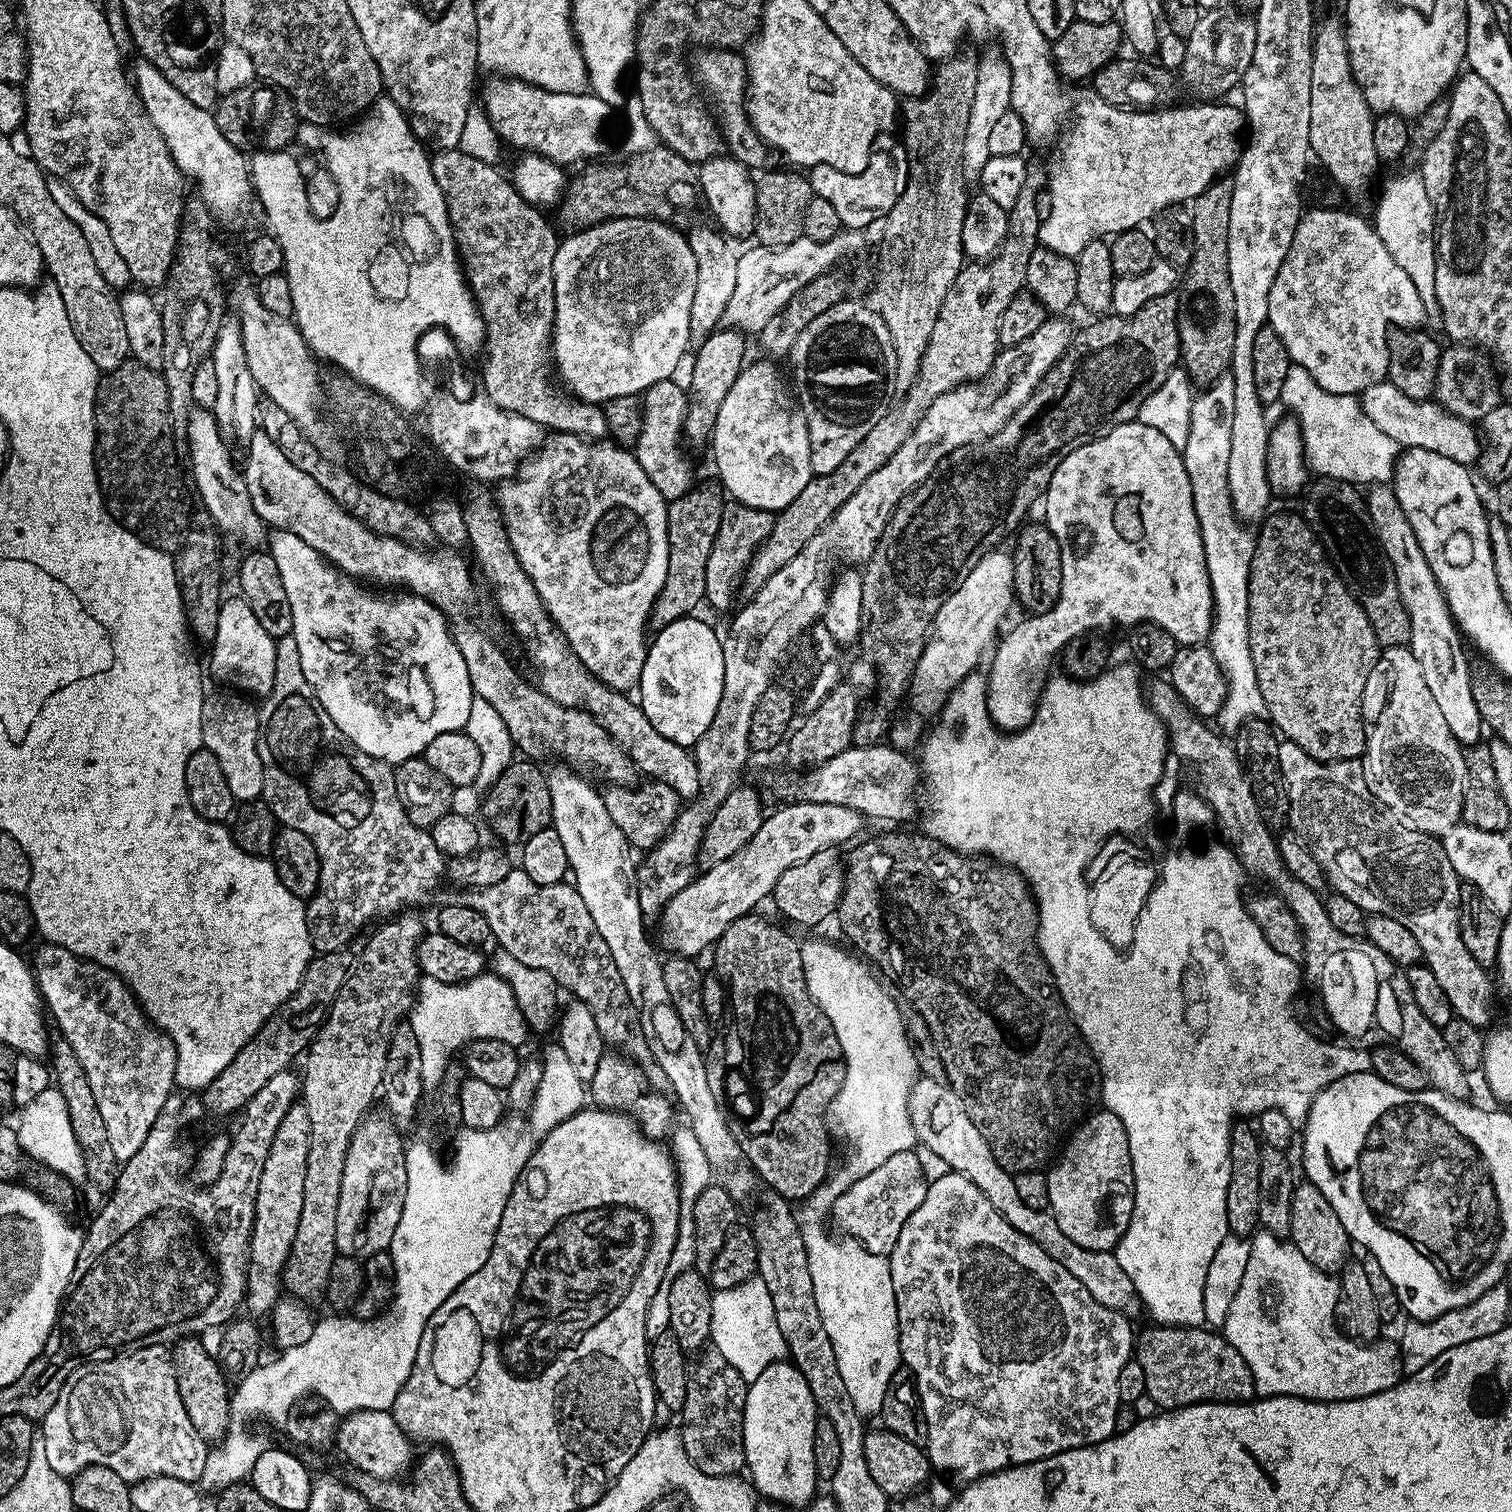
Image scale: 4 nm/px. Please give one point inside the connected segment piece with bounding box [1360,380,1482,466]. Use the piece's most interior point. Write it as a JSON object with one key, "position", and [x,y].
{"position":[1423,424]}

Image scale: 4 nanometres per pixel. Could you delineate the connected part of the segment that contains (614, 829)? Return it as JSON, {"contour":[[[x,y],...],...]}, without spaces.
{"contour":[[[561,766],[562,768],[548,768],[546,775],[548,778],[548,786],[550,788],[550,806],[552,807],[552,823],[551,828],[558,834],[558,838],[562,838],[562,847],[566,849],[566,858],[568,859],[568,866],[570,869],[571,879],[574,881],[574,887],[578,890],[578,894],[582,894],[582,902],[586,902],[586,910],[590,910],[590,918],[594,918],[594,926],[598,926],[598,934],[602,934],[602,942],[606,942],[606,950],[610,950],[610,958],[614,958],[614,966],[618,966],[618,974],[622,974],[622,982],[626,982],[626,994],[630,994],[630,1002],[640,1011],[640,1021],[642,1022],[642,1030],[645,1038],[658,1038],[668,1050],[676,1050],[678,1046],[683,1046],[682,1043],[682,1022],[678,1018],[678,1014],[674,1010],[674,1006],[670,1002],[670,994],[666,990],[666,982],[662,982],[662,970],[664,969],[661,957],[656,957],[656,952],[652,949],[648,942],[648,936],[644,933],[644,923],[646,917],[639,908],[639,895],[636,893],[636,868],[634,861],[632,862],[632,854],[634,848],[628,843],[627,838],[623,836],[622,830],[614,824],[610,814],[607,813],[604,805],[603,795],[599,791],[597,793],[586,781],[583,780],[579,771],[573,770],[568,766]]]}

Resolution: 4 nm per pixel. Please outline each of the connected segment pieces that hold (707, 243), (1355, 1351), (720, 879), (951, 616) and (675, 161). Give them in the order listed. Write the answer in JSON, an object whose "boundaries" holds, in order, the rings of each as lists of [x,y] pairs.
{"boundaries":[[[[689,227],[686,235],[690,250],[694,250],[694,262],[698,272],[694,290],[694,306],[690,306],[689,341],[698,346],[704,341],[704,337],[717,327],[716,319],[719,321],[723,317],[725,309],[728,308],[730,298],[734,294],[734,285],[738,282],[740,256],[728,245],[729,237],[721,234],[715,227],[712,227],[713,229],[696,227]]],[[[1257,1231],[1251,1237],[1251,1241],[1252,1249],[1246,1265],[1246,1274],[1243,1275],[1241,1286],[1239,1286],[1234,1300],[1230,1303],[1230,1310],[1223,1324],[1222,1334],[1232,1343],[1234,1350],[1238,1350],[1238,1354],[1242,1354],[1242,1358],[1246,1358],[1246,1366],[1250,1366],[1250,1374],[1256,1383],[1256,1391],[1261,1397],[1297,1396],[1303,1400],[1353,1400],[1359,1396],[1369,1396],[1370,1394],[1378,1394],[1382,1390],[1390,1390],[1390,1386],[1400,1383],[1405,1371],[1402,1366],[1400,1349],[1395,1343],[1380,1344],[1381,1342],[1376,1342],[1369,1346],[1367,1343],[1345,1334],[1342,1328],[1342,1333],[1340,1333],[1340,1328],[1336,1325],[1336,1304],[1338,1308],[1338,1301],[1341,1299],[1340,1286],[1329,1273],[1318,1270],[1318,1266],[1306,1262],[1306,1258],[1302,1258],[1302,1254],[1298,1254],[1298,1250],[1292,1247],[1287,1239],[1275,1236],[1272,1232]]],[[[802,801],[785,803],[781,807],[777,812],[769,811],[765,815],[762,826],[758,826],[758,834],[754,834],[754,838],[750,838],[750,842],[746,842],[742,850],[730,854],[730,858],[722,862],[707,865],[703,869],[704,873],[701,871],[685,889],[678,891],[678,894],[665,903],[658,917],[658,923],[660,923],[660,940],[669,948],[667,950],[669,953],[689,958],[699,957],[699,952],[707,953],[734,921],[759,909],[756,907],[763,900],[767,901],[771,897],[778,878],[782,878],[782,874],[786,874],[790,866],[798,866],[798,862],[806,862],[806,858],[818,854],[818,850],[836,848],[847,840],[855,841],[857,839],[855,836],[860,832],[862,816],[844,805],[811,804]]],[[[993,550],[985,554],[974,566],[974,570],[966,574],[966,582],[962,582],[962,586],[958,586],[958,590],[954,590],[946,602],[942,602],[942,610],[938,610],[932,619],[928,639],[924,642],[924,649],[906,689],[906,700],[912,703],[912,713],[905,720],[893,723],[886,737],[887,743],[898,751],[911,753],[911,748],[915,749],[921,743],[925,728],[920,716],[932,707],[939,707],[947,693],[953,692],[966,677],[973,675],[975,668],[972,667],[983,658],[984,651],[986,656],[993,647],[1001,631],[1000,623],[1003,622],[1008,607],[1013,607],[1014,604],[1012,557],[1007,551],[1000,551]]],[[[655,146],[629,155],[621,164],[604,164],[601,168],[588,166],[581,176],[567,181],[563,199],[558,204],[560,220],[568,230],[590,228],[604,220],[617,220],[623,216],[647,216],[649,220],[662,220],[681,230],[687,229],[693,223],[692,215],[696,212],[696,203],[701,203],[700,174],[688,161],[674,150],[663,146]]]]}

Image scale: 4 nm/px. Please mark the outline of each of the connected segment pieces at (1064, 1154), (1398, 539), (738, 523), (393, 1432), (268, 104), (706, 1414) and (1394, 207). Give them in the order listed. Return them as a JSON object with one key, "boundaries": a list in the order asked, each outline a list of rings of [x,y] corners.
{"boundaries":[[[[1096,1110],[1079,1121],[1078,1127],[1059,1149],[1046,1175],[1050,1190],[1048,1208],[1062,1234],[1083,1248],[1099,1252],[1113,1251],[1122,1234],[1126,1234],[1126,1226],[1130,1226],[1134,1210],[1130,1142],[1118,1114]]],[[[1388,484],[1369,487],[1366,503],[1374,539],[1394,570],[1398,594],[1410,618],[1408,644],[1414,658],[1418,658],[1418,666],[1422,666],[1422,678],[1426,678],[1426,686],[1430,686],[1434,702],[1438,702],[1442,715],[1446,717],[1446,726],[1450,726],[1450,734],[1454,734],[1461,746],[1479,745],[1482,740],[1482,721],[1472,693],[1474,677],[1468,673],[1468,660],[1464,657],[1463,650],[1452,641],[1458,636],[1458,629],[1444,600],[1444,592],[1438,586],[1426,562],[1426,554],[1422,554],[1422,546],[1418,546],[1418,538],[1406,514],[1402,514],[1402,506],[1398,506],[1398,498],[1391,487]]],[[[725,503],[722,510],[722,522],[718,526],[718,534],[714,538],[714,546],[710,546],[710,559],[706,562],[706,594],[707,607],[717,608],[724,612],[735,602],[735,592],[742,588],[744,572],[760,544],[774,530],[776,517],[766,510],[758,510],[754,506]]],[[[382,1408],[362,1409],[360,1412],[345,1415],[339,1421],[334,1444],[335,1447],[340,1447],[341,1454],[353,1464],[351,1467],[355,1471],[365,1472],[379,1480],[403,1477],[414,1464],[413,1441],[400,1429],[391,1411]]],[[[251,84],[223,93],[212,113],[218,130],[232,146],[243,152],[281,151],[289,147],[300,123],[296,106],[288,94],[269,84]]],[[[701,1351],[693,1360],[696,1361],[691,1361],[686,1382],[686,1402],[682,1413],[684,1425],[679,1425],[678,1428],[680,1444],[686,1450],[690,1462],[694,1462],[694,1466],[702,1470],[702,1474],[735,1476],[743,1473],[746,1468],[744,1463],[744,1407],[748,1397],[748,1384],[742,1378],[742,1374],[738,1374],[738,1370],[734,1370],[734,1366],[730,1366],[730,1362],[726,1362],[726,1358],[722,1358],[722,1354],[718,1351]]],[[[1412,170],[1405,176],[1396,176],[1385,186],[1380,196],[1380,205],[1376,208],[1375,230],[1382,238],[1386,250],[1394,254],[1394,262],[1398,262],[1398,266],[1410,274],[1410,282],[1414,282],[1418,298],[1422,298],[1425,313],[1428,314],[1437,311],[1434,290],[1436,226],[1436,210],[1430,202],[1430,194],[1426,194],[1426,182],[1419,171]]]]}

